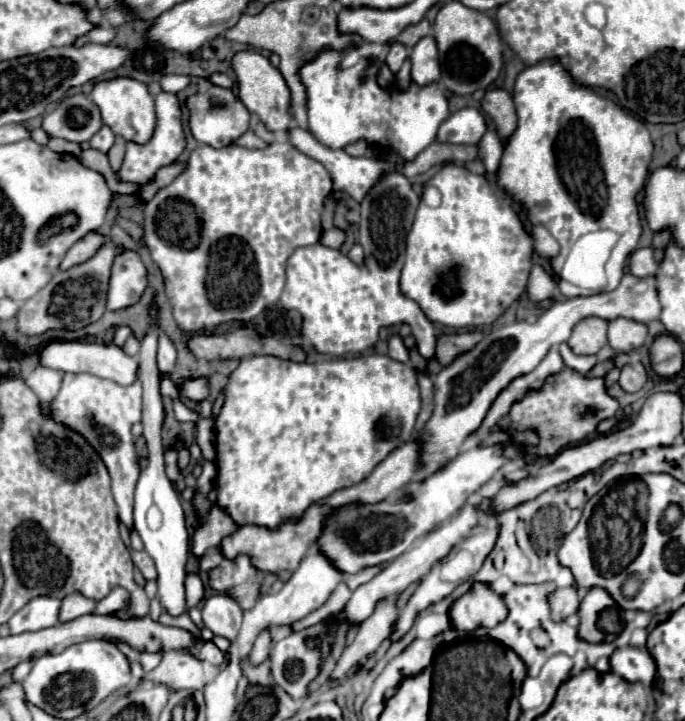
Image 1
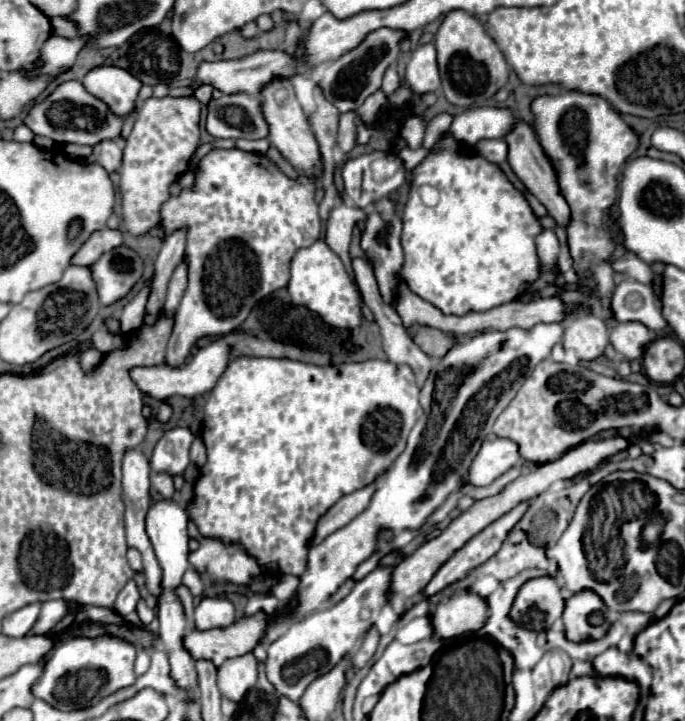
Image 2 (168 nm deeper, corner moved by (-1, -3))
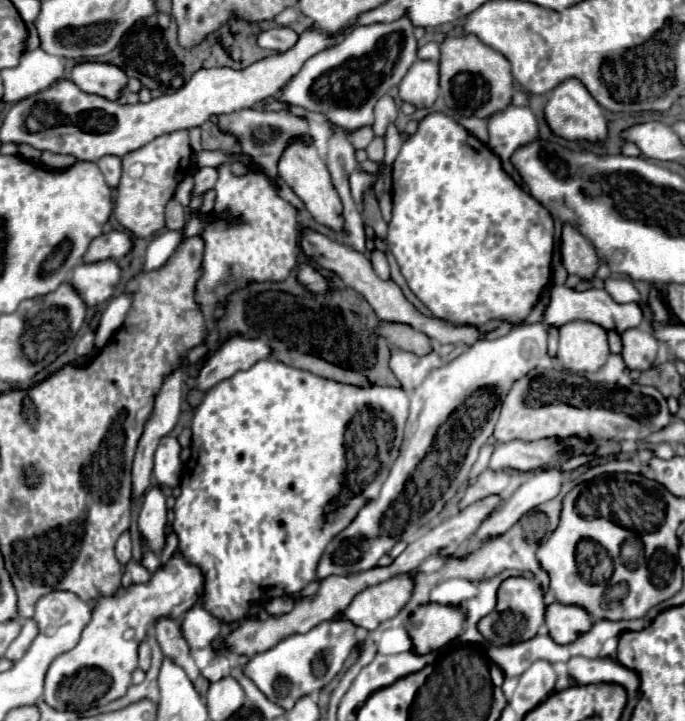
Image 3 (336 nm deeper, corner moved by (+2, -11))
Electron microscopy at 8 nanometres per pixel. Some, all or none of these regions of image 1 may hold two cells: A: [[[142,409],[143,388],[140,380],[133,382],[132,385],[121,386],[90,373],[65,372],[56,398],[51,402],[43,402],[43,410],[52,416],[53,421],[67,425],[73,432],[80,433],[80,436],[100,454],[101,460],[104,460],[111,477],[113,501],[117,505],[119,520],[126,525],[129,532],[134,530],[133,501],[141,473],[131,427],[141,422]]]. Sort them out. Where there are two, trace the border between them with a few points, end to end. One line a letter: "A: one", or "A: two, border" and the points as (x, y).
A: one

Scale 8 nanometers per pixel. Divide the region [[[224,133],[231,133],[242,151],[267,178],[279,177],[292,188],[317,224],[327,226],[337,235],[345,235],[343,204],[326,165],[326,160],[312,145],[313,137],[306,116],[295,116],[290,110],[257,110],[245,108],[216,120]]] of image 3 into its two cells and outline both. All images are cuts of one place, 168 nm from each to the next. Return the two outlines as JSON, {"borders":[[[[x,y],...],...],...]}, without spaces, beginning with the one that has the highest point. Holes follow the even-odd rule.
{"borders":[[[[254,107],[245,108],[245,110],[220,116],[216,123],[224,133],[231,133],[237,139],[243,153],[251,159],[251,164],[269,179],[277,177],[280,158],[289,144],[295,140],[302,140],[307,145],[312,145],[313,142],[306,116],[295,116],[290,110],[269,112],[257,110]]],[[[302,140],[289,144],[280,158],[277,177],[292,188],[317,224],[327,226],[339,236],[345,235],[342,201],[331,180],[326,160],[319,155],[314,145],[304,144]]]]}

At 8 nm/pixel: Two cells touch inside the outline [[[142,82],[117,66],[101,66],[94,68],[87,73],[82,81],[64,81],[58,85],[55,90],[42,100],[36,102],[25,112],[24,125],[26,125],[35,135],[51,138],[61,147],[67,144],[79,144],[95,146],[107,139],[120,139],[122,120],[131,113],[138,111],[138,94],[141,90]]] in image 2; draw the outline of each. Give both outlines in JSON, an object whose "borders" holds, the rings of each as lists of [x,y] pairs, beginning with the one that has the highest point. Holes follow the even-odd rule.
{"borders":[[[[117,66],[94,68],[82,79],[82,84],[90,94],[107,104],[115,116],[125,119],[138,111],[138,94],[142,82]]],[[[64,81],[42,100],[25,112],[24,125],[35,135],[51,138],[61,147],[67,144],[95,146],[107,139],[120,139],[122,118],[115,116],[102,100],[90,94],[82,81]]]]}

